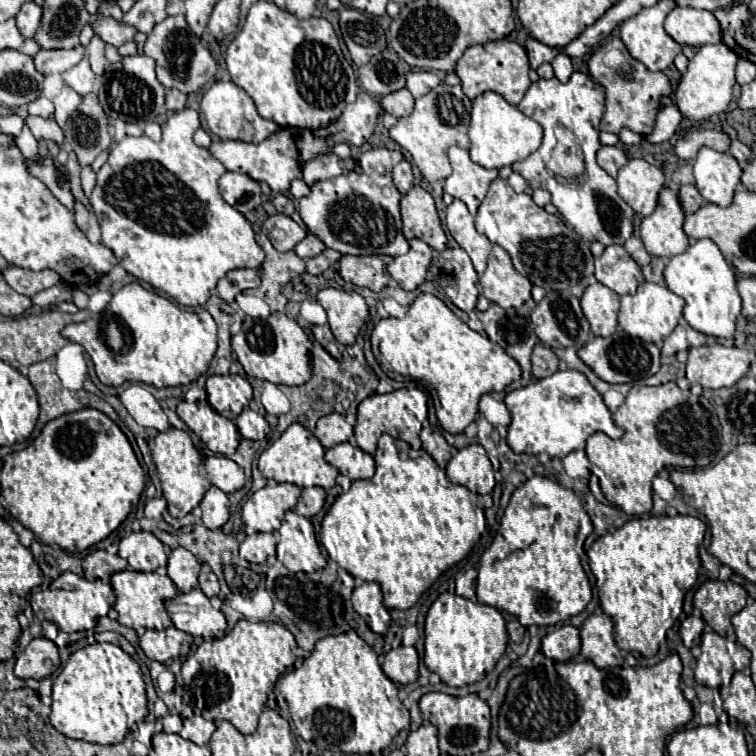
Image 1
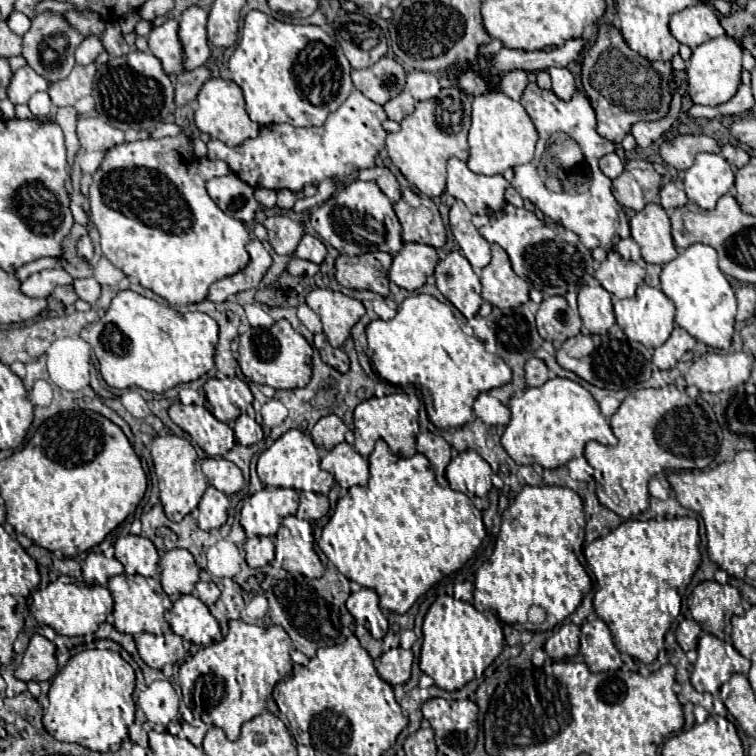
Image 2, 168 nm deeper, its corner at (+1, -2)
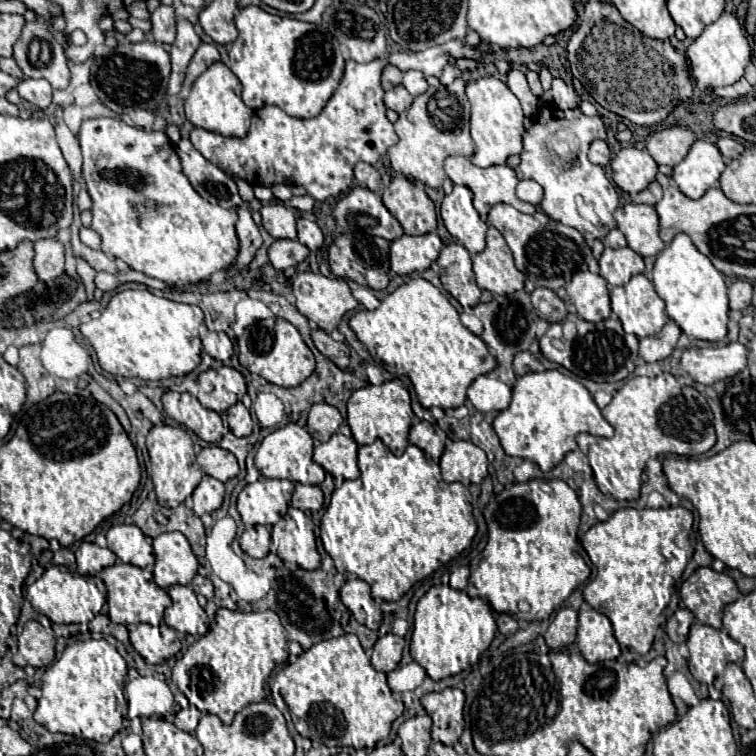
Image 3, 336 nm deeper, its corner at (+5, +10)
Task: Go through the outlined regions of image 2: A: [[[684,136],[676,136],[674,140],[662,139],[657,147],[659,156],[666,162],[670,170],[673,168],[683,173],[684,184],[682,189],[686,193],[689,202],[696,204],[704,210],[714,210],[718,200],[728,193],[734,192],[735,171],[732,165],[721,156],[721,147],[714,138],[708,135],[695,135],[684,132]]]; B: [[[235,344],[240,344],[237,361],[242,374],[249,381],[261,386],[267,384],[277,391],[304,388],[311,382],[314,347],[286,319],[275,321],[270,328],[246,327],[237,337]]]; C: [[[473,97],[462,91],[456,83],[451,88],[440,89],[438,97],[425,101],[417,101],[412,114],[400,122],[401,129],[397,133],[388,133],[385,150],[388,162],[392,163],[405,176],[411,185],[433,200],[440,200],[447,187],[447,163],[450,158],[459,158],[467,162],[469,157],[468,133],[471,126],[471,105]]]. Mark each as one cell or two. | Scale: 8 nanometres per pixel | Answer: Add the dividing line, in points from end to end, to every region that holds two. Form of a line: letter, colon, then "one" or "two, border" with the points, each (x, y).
A: two, border (720, 153), (699, 152), (694, 157), (693, 163), (683, 173)
B: one
C: one

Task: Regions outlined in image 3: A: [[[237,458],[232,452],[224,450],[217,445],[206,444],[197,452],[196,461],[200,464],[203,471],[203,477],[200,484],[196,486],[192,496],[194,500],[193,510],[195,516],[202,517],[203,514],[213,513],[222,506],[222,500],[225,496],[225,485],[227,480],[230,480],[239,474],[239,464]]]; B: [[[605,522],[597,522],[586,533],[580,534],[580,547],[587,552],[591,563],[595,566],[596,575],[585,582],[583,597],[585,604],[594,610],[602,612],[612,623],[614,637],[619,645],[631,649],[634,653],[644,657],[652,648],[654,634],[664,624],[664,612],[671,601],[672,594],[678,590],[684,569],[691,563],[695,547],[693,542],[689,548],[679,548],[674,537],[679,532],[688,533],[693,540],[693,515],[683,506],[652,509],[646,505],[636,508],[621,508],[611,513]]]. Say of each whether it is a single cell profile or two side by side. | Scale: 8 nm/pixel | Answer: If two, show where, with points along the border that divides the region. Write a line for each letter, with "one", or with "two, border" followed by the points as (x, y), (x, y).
A: two, border (203, 473), (205, 472), (223, 483)
B: one

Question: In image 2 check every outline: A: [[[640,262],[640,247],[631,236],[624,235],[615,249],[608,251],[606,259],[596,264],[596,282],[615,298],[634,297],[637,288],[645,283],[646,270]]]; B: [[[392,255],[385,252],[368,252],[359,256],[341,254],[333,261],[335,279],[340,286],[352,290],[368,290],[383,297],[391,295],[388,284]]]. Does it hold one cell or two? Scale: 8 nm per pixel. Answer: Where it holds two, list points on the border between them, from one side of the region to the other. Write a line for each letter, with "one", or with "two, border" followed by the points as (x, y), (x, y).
A: two, border (614, 251), (625, 259), (632, 259), (639, 263)
B: one

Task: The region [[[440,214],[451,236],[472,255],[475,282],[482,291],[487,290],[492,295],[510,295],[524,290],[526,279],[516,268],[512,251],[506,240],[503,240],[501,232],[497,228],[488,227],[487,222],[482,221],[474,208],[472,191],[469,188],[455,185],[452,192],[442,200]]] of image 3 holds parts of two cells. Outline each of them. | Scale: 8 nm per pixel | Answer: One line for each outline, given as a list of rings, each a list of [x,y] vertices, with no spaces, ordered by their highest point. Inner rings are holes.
[[[455,185],[440,205],[443,224],[451,236],[462,244],[470,255],[479,254],[486,246],[488,226],[482,221],[473,205],[472,191],[466,186]]]
[[[488,227],[485,240],[482,252],[472,256],[476,285],[492,295],[510,295],[524,290],[526,279],[516,268],[512,251],[501,232]]]

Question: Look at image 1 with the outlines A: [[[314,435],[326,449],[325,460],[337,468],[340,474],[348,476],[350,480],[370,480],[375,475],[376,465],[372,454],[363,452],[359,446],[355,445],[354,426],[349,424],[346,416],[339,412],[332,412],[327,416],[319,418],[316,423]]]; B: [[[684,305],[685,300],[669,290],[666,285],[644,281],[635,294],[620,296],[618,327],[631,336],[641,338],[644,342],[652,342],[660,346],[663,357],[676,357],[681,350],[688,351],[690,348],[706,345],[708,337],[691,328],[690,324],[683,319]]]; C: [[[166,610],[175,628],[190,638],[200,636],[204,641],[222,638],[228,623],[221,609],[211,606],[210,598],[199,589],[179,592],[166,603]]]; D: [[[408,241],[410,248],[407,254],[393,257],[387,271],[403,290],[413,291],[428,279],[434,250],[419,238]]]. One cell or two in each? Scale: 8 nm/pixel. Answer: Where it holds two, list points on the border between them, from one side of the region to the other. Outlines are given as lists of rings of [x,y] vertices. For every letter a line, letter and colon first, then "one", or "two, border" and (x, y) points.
A: two, border (354, 444), (348, 441), (341, 441), (325, 448)
B: two, border (682, 317), (664, 338), (660, 346)
C: one
D: one

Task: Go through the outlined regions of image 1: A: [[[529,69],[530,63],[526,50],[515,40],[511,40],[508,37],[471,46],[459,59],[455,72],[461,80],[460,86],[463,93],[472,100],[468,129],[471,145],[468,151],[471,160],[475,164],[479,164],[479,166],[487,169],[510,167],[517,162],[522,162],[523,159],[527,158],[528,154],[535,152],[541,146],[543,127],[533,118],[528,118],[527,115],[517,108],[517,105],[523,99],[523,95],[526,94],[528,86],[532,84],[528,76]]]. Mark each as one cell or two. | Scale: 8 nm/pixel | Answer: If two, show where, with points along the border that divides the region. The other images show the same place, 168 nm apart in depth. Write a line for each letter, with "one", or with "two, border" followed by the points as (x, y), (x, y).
A: two, border (472, 100), (482, 91), (492, 90), (516, 106)

